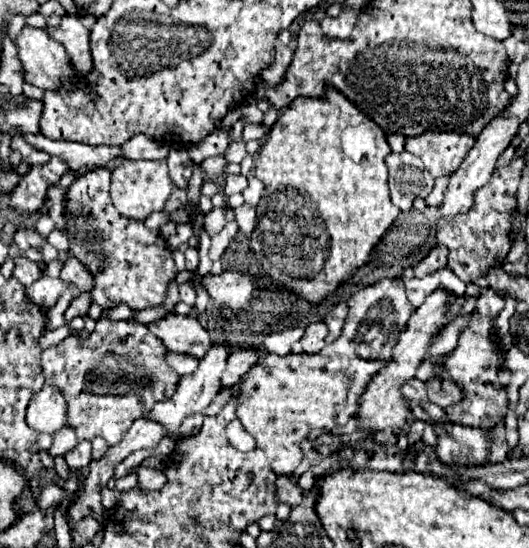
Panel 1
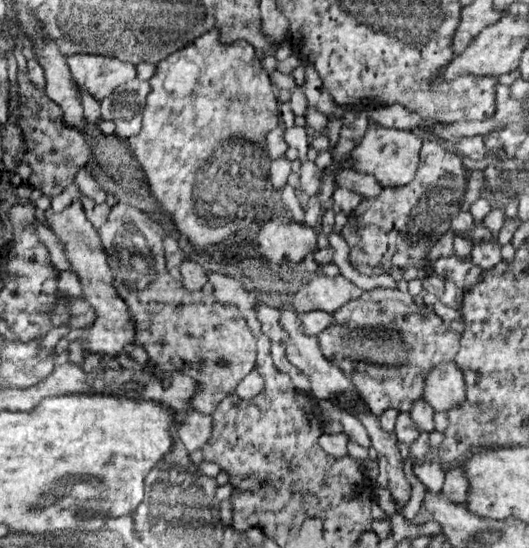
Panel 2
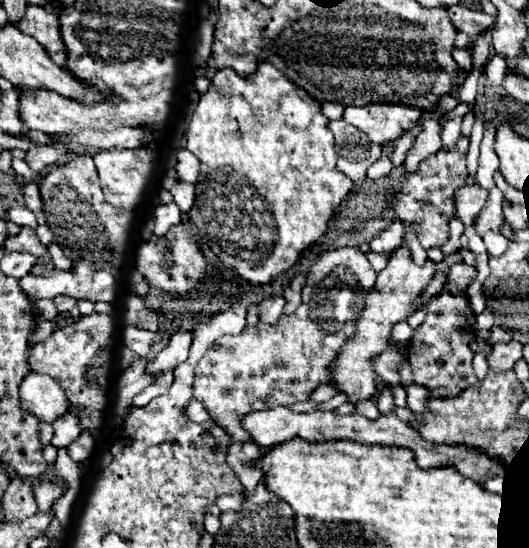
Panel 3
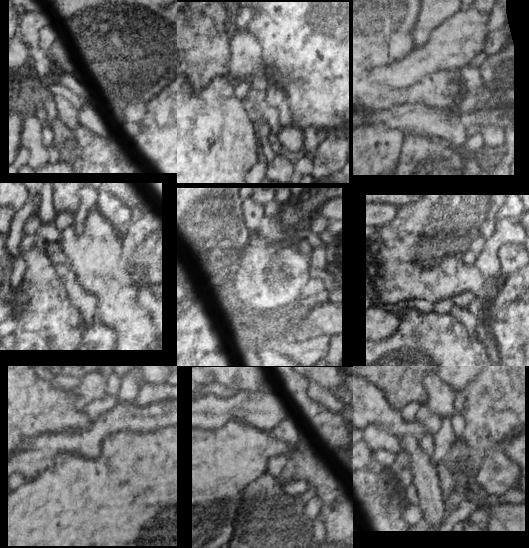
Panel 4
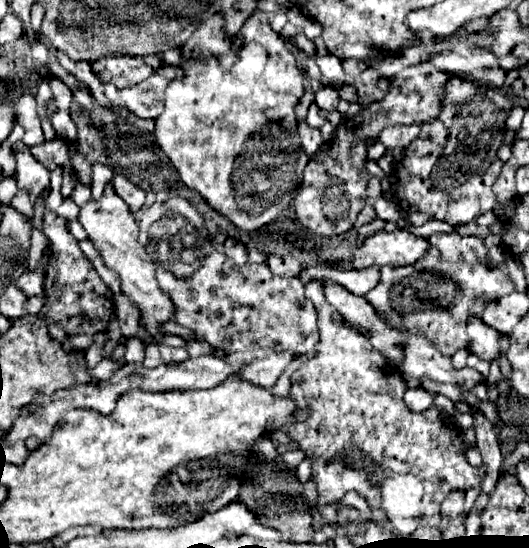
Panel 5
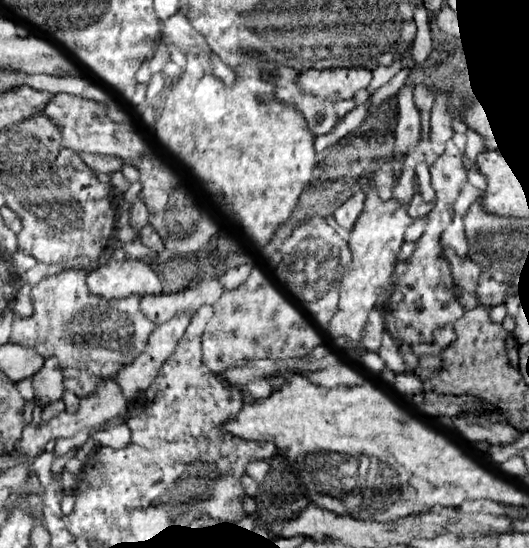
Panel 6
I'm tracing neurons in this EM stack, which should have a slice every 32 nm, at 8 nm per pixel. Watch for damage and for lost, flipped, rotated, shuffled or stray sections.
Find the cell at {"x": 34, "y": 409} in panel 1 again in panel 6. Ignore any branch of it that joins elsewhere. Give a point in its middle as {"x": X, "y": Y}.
{"x": 18, "y": 362}

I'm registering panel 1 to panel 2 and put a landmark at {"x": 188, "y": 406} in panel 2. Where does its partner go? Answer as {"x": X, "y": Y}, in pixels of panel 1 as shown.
{"x": 299, "y": 466}

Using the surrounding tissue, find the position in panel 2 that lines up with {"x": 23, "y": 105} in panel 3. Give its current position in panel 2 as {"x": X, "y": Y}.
{"x": 487, "y": 97}

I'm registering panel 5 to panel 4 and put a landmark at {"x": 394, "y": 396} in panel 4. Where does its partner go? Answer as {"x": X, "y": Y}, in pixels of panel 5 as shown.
{"x": 443, "y": 345}

